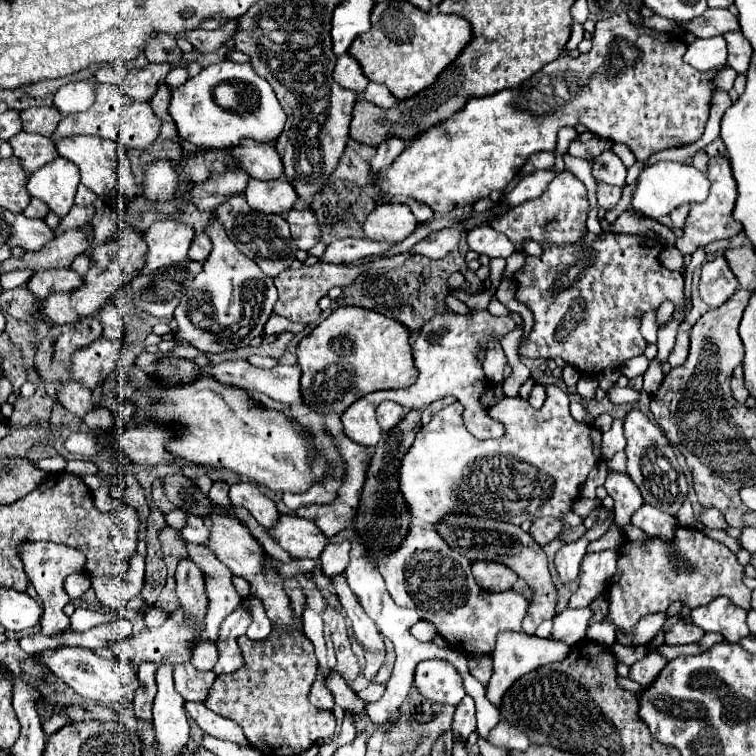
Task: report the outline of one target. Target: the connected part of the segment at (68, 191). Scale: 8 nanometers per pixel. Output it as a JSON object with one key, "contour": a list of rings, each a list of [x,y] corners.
{"contour":[[[57,157],[29,175],[27,191],[31,197],[41,199],[51,213],[65,217],[73,207],[77,185],[79,169],[73,163],[67,163],[63,157]]]}

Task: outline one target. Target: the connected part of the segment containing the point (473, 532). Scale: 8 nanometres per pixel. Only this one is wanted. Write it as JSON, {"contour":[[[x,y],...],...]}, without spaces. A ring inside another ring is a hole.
{"contour":[[[461,515],[459,519],[447,519],[447,523],[443,523],[443,527],[439,527],[439,535],[447,541],[447,545],[451,549],[459,551],[461,555],[467,555],[469,561],[503,563],[509,569],[513,569],[517,573],[517,577],[529,585],[529,589],[533,591],[533,599],[531,599],[527,615],[523,619],[525,633],[533,635],[535,629],[543,621],[555,617],[557,587],[551,581],[551,573],[547,567],[547,555],[545,555],[543,547],[539,547],[539,543],[535,543],[535,539],[531,539],[531,535],[525,533],[521,527],[511,525],[511,523],[495,523],[493,519],[467,519]]]}

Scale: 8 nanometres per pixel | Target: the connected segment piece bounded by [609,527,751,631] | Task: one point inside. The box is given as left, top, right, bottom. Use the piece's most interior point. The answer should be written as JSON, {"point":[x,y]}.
{"point":[645,584]}

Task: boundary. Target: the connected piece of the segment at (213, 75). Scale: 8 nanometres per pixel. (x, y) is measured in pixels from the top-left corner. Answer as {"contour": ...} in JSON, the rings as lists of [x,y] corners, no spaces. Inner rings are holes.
{"contour":[[[221,61],[209,65],[199,75],[175,87],[171,93],[169,115],[177,125],[179,137],[197,147],[235,147],[243,137],[273,141],[277,139],[279,131],[283,131],[287,119],[271,85],[253,71],[251,63],[233,63],[233,61]],[[221,83],[235,83],[239,101],[245,105],[237,105],[231,109],[223,109],[221,105],[217,105],[213,89]]]}

